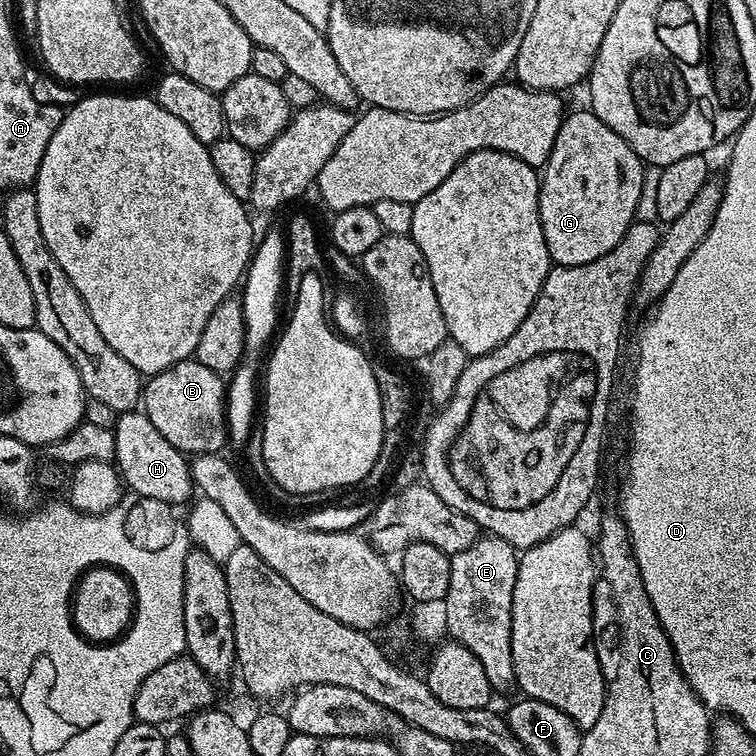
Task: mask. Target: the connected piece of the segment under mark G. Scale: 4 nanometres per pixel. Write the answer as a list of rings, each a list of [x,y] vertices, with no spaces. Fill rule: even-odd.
[[[569,111],[540,176],[540,221],[548,257],[561,268],[602,258],[636,220],[645,163],[621,136],[593,112]]]

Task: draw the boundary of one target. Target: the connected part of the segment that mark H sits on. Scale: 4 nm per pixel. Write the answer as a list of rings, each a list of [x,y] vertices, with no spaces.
[[[143,411],[122,412],[117,415],[114,446],[116,447],[114,464],[129,493],[145,500],[157,500],[169,506],[184,503],[187,505],[193,499],[194,485],[189,457],[174,446],[170,446],[170,442],[166,442],[166,438],[158,434],[158,430],[154,430],[154,422],[150,422],[150,418],[145,416]]]

